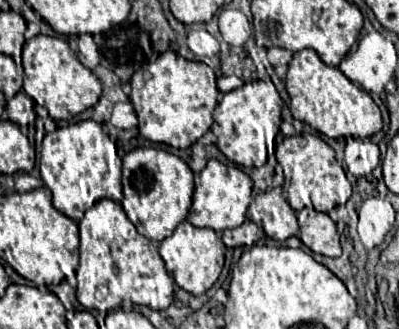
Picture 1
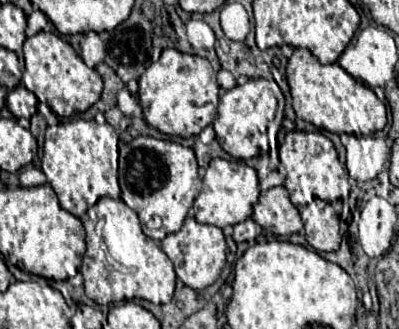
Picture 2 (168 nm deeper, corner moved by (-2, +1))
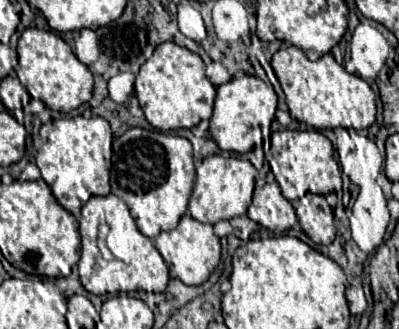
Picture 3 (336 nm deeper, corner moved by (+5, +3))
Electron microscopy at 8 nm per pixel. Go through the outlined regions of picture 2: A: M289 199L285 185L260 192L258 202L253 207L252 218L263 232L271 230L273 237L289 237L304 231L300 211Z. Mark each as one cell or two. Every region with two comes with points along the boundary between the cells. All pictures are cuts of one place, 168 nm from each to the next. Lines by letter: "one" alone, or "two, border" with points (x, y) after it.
A: one

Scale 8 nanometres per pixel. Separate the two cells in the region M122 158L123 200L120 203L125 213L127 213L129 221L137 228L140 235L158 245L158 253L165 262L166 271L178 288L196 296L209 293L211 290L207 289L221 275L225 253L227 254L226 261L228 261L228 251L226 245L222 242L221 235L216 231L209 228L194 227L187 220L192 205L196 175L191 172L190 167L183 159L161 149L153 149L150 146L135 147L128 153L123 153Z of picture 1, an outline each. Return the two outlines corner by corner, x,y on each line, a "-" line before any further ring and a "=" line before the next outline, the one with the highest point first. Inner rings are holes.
135,147
128,153
122,155
122,185
123,200
120,201
123,210
131,223
137,228
138,233
150,239
156,245
159,245
163,239
169,237
175,231
177,225
186,221
192,205
192,197
196,183
196,175
191,172
187,163
167,151
153,149
152,147
=
187,219
179,223
175,231
160,242
158,253
163,258
166,271
175,281
176,286
196,296
211,291
207,289
219,279
225,253
227,254
226,261
228,261
228,251
222,242
221,235
213,229
194,227

